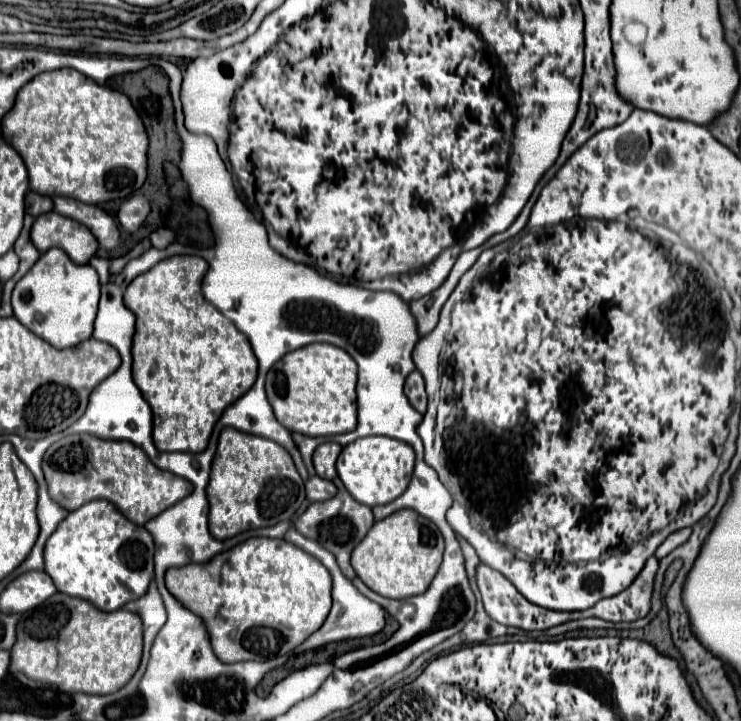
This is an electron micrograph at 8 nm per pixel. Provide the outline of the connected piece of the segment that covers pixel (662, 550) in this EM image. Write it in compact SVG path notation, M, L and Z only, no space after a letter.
M690 527L680 529L680 531L674 531L674 535L670 535L670 537L668 537L660 547L658 547L656 557L658 557L658 559L662 559L662 557L666 557L668 553L672 553L676 547L680 547L684 541L688 541L690 533L692 533L692 529L690 529Z

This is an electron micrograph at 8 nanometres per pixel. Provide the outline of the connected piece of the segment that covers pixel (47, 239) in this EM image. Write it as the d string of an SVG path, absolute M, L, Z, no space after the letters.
M54 211L44 213L36 219L30 237L40 253L58 247L64 249L70 259L80 265L88 263L98 251L98 241L84 225Z

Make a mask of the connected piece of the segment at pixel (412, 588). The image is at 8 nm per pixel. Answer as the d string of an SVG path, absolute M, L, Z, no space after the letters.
M400 509L382 521L376 521L366 539L354 549L352 567L356 575L376 593L390 599L406 599L424 593L444 553L444 537L438 527L412 509Z

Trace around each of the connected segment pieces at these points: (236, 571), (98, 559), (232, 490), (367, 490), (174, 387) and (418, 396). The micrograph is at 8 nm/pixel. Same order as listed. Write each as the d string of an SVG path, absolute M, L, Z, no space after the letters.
M252 537L230 551L218 553L208 563L190 563L166 571L166 587L190 611L200 615L212 637L214 653L224 663L266 661L274 655L286 655L302 645L322 627L332 607L332 577L328 569L310 553L284 539Z
M90 501L72 511L50 535L44 563L62 593L86 599L102 611L116 611L148 591L154 579L154 539L146 527L126 519L110 501Z
M230 427L220 433L206 493L210 501L210 533L220 541L248 529L290 521L306 501L304 479L282 445Z
M362 437L342 449L336 469L348 493L354 495L354 499L358 499L360 503L374 507L386 505L406 491L412 477L414 457L414 449L404 441L392 437Z
M176 255L138 275L124 293L124 303L136 313L132 373L154 413L154 445L158 451L202 453L224 409L240 399L258 377L258 361L248 339L200 291L208 263L194 255Z
M412 371L406 379L406 385L404 385L404 393L410 401L410 405L420 411L420 413L426 413L426 391L424 391L424 379L420 375L420 371Z

